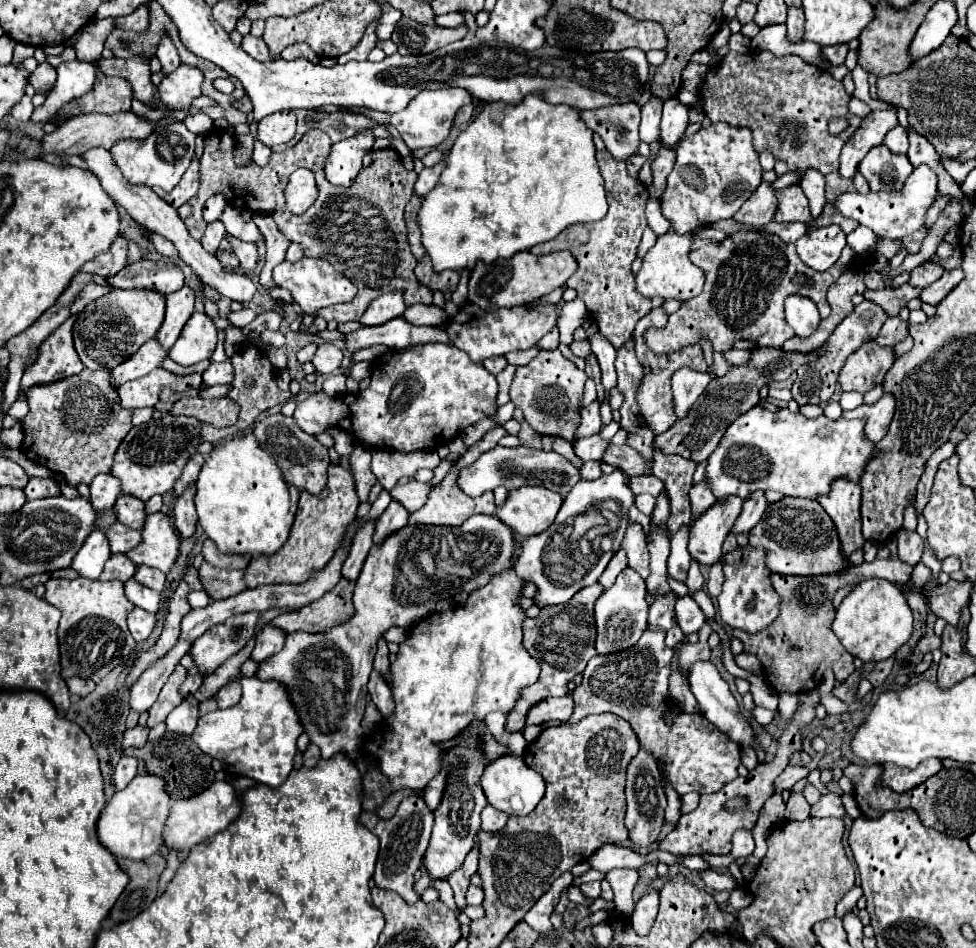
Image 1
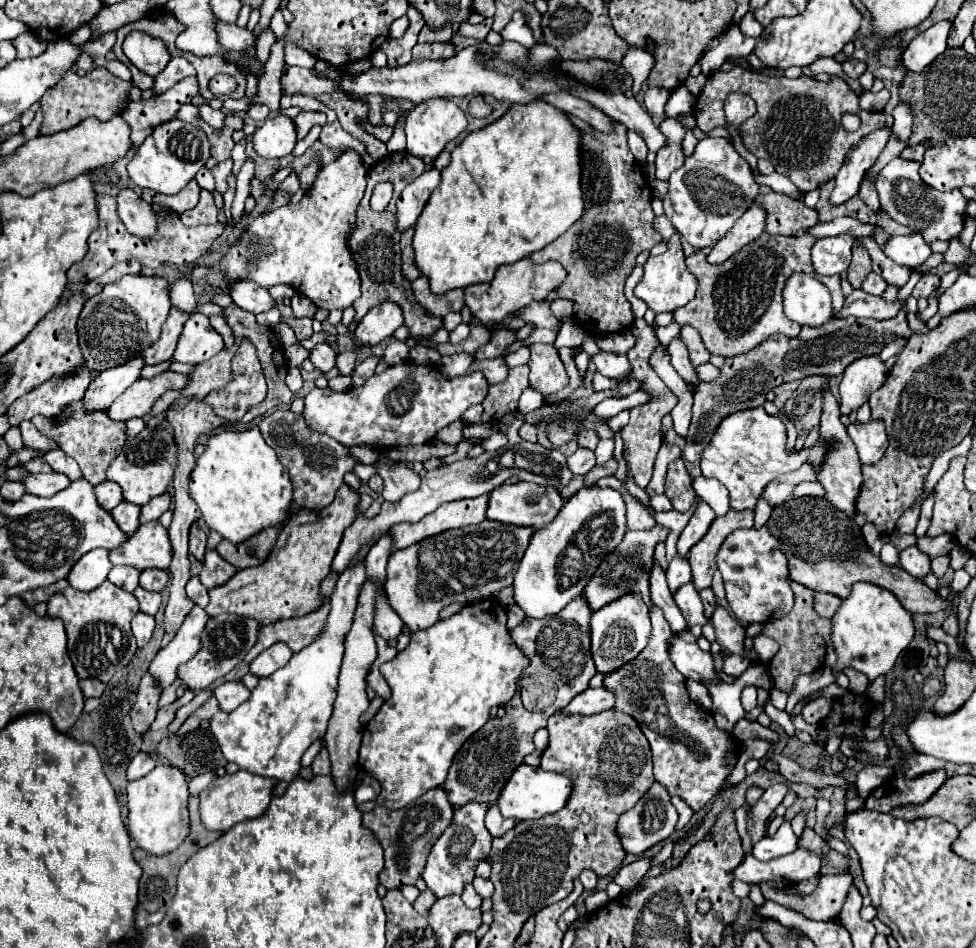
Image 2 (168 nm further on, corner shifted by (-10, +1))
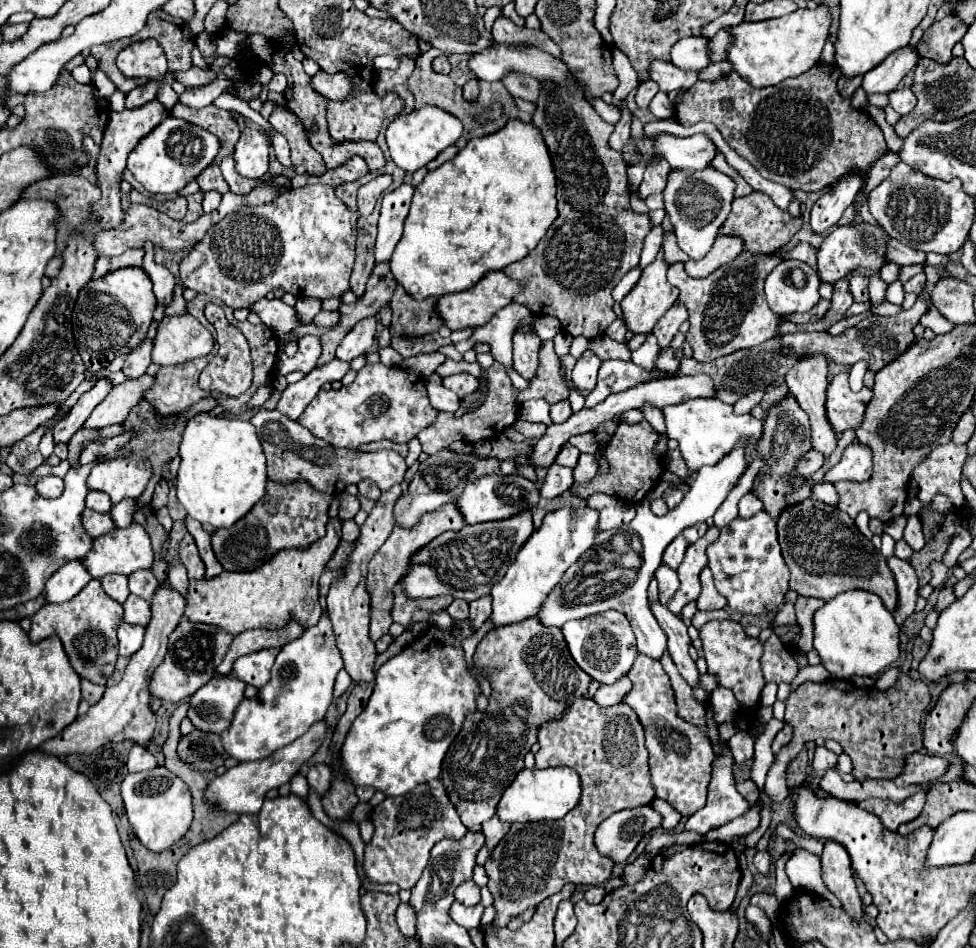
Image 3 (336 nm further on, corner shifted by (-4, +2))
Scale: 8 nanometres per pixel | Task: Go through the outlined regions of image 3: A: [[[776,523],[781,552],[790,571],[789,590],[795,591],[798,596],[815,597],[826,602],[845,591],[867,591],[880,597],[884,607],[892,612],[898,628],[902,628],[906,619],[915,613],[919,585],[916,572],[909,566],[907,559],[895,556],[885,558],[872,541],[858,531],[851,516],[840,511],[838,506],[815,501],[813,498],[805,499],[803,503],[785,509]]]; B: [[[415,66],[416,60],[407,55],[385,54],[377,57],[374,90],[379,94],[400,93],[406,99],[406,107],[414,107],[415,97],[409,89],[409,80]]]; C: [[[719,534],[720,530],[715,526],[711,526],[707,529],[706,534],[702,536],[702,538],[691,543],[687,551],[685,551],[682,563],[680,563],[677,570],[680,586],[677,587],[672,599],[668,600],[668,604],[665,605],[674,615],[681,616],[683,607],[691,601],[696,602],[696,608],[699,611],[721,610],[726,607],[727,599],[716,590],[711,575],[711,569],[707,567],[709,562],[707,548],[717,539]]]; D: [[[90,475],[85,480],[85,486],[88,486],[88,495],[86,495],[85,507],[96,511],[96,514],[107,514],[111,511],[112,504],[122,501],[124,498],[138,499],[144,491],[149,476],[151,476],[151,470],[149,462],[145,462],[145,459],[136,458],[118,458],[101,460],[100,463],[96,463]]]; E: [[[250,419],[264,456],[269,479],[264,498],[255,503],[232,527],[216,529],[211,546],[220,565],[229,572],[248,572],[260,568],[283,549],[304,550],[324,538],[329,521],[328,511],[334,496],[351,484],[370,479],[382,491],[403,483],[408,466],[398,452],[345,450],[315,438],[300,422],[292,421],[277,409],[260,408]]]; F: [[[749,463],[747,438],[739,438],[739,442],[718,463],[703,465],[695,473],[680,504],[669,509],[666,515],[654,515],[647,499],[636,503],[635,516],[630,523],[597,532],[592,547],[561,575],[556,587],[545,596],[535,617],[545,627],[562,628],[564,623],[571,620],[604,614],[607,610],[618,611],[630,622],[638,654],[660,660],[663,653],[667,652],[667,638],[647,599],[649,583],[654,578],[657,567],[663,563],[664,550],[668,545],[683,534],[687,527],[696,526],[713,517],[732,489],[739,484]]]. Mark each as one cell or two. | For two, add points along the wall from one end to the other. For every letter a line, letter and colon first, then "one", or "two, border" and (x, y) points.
A: two, border (887, 558), (886, 563), (895, 583), (896, 591), (896, 603), (892, 612)
B: two, border (399, 57), (399, 64), (395, 70), (381, 69), (377, 72)
C: two, border (706, 565), (698, 575), (700, 591), (695, 599), (696, 601)
D: two, border (89, 490), (102, 490), (113, 503)
E: two, border (269, 478), (271, 477), (280, 482), (305, 480), (317, 490), (333, 496)
F: one

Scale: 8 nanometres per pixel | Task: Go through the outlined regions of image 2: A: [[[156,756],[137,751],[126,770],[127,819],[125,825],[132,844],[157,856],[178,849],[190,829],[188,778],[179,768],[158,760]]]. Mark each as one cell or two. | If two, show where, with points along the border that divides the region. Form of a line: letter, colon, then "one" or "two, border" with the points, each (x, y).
A: two, border (158, 762), (151, 771), (135, 780), (129, 781)

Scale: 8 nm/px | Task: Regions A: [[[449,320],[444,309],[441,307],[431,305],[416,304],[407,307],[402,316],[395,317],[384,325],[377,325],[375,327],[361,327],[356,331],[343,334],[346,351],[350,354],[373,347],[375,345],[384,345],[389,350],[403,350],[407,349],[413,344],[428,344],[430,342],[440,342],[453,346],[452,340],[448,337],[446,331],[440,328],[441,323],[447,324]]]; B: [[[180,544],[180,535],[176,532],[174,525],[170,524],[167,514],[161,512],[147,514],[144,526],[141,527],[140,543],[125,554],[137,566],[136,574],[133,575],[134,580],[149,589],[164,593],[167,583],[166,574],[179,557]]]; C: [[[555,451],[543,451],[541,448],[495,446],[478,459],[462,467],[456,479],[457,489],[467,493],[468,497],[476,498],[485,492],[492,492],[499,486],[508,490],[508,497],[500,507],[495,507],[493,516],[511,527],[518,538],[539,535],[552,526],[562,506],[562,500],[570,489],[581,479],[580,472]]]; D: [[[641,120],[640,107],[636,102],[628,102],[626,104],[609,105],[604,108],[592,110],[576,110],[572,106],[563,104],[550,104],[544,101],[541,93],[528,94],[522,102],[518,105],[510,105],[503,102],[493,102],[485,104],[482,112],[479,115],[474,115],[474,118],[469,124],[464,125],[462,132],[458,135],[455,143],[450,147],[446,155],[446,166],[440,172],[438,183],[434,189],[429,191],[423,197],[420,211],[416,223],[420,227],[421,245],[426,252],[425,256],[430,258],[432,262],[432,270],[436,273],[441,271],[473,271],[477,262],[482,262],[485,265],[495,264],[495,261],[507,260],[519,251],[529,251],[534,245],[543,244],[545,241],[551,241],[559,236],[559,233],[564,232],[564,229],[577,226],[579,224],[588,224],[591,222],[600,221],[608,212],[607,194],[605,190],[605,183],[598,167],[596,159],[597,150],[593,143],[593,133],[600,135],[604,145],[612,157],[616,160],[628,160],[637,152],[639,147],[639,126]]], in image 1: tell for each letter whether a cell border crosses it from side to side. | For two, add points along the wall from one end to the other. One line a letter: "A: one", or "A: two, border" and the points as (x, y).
A: two, border (401, 318), (411, 324), (438, 326)
B: two, border (137, 567), (142, 564), (152, 566), (165, 574)
C: two, border (508, 491), (523, 485), (539, 485), (557, 492), (562, 498)
D: two, border (578, 110), (579, 118), (593, 132)

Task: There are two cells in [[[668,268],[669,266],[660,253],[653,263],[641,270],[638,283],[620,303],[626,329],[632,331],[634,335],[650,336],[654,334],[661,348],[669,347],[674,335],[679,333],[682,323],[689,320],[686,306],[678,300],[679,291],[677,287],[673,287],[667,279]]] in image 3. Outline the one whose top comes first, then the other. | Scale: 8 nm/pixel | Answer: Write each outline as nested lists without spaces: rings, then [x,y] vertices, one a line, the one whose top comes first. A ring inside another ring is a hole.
[[[661,253],[656,257],[653,263],[641,270],[641,276],[634,288],[622,299],[620,303],[622,307],[622,317],[624,325],[628,331],[632,331],[634,335],[652,334],[658,319],[664,315],[674,301],[678,300],[679,291],[677,287],[673,287],[667,279],[667,271],[669,266],[665,263]]]
[[[680,300],[674,301],[674,304],[664,312],[664,315],[658,319],[652,334],[656,336],[658,345],[661,348],[669,347],[670,341],[685,321],[689,320],[689,315],[684,303]]]

